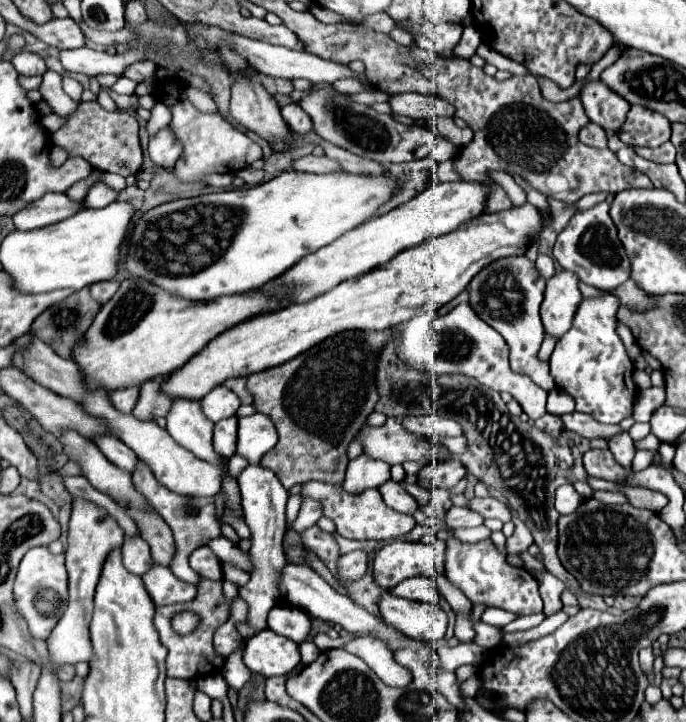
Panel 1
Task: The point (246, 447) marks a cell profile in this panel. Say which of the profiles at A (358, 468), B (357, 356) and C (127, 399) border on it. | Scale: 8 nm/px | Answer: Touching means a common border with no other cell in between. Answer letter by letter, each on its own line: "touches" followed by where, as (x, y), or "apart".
A: apart
B: touches (276, 431)
C: apart

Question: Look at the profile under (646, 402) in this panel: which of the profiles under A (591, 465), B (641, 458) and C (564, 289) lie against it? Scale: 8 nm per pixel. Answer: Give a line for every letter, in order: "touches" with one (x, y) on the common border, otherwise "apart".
A: apart
B: apart
C: apart

